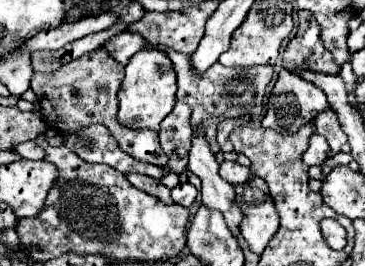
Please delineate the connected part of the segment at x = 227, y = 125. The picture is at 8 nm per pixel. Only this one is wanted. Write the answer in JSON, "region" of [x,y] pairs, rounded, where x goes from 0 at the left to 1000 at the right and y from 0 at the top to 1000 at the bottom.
{"region":[[[619,447],[597,470],[597,545],[608,553],[608,568],[636,568],[636,538],[625,523],[625,508],[636,500],[636,485],[652,470],[647,447]]]}

